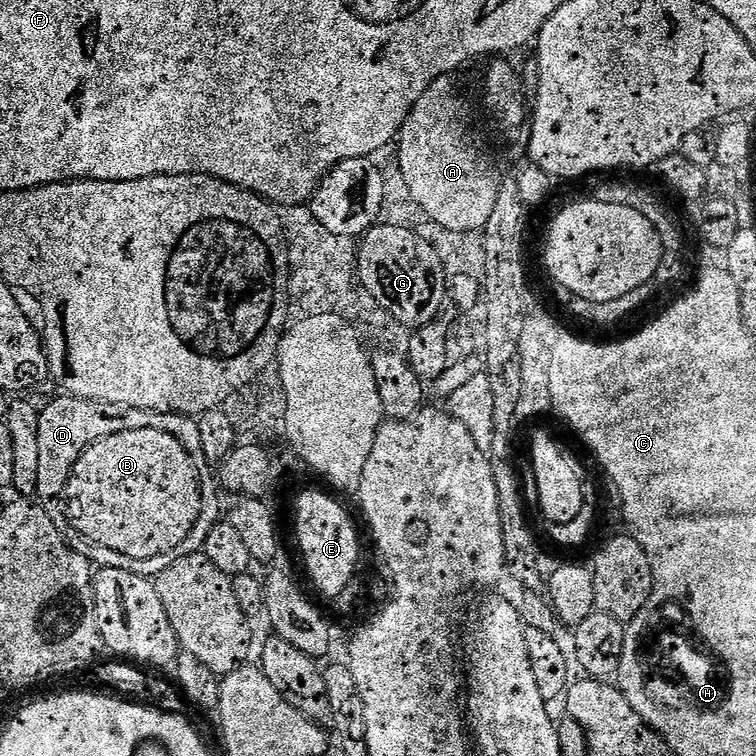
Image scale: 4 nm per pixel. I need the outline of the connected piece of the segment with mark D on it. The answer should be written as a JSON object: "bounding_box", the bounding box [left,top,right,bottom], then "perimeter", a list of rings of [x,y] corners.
{"bounding_box":[35,394,208,578],"perimeter":[[[60,394],[57,400],[39,409],[38,422],[39,469],[38,484],[35,499],[50,514],[50,522],[54,522],[54,530],[72,547],[82,558],[86,558],[97,569],[113,568],[126,570],[130,574],[155,578],[166,570],[166,566],[174,566],[176,558],[186,558],[197,555],[206,542],[208,528],[197,527],[195,532],[186,534],[173,554],[158,554],[158,558],[128,558],[126,554],[118,554],[118,550],[110,550],[106,546],[98,546],[98,542],[90,542],[68,520],[68,509],[64,501],[64,491],[68,485],[70,474],[78,462],[78,458],[94,442],[102,438],[110,438],[110,434],[122,434],[122,430],[162,430],[166,434],[174,434],[182,446],[193,455],[200,456],[202,452],[202,438],[198,434],[196,420],[190,416],[180,416],[178,413],[151,412],[148,409],[134,409],[126,405],[106,404],[102,401],[80,400],[78,397]]]}

